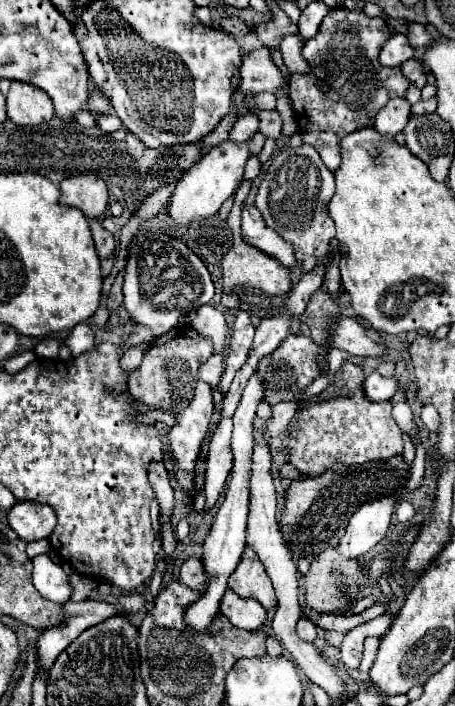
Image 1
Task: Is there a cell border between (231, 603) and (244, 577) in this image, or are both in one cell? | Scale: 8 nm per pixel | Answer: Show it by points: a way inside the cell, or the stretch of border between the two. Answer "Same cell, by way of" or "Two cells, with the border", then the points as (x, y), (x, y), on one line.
Two cells, with the border (227, 588), (230, 588), (230, 590), (244, 598), (259, 600), (260, 604), (270, 612)

